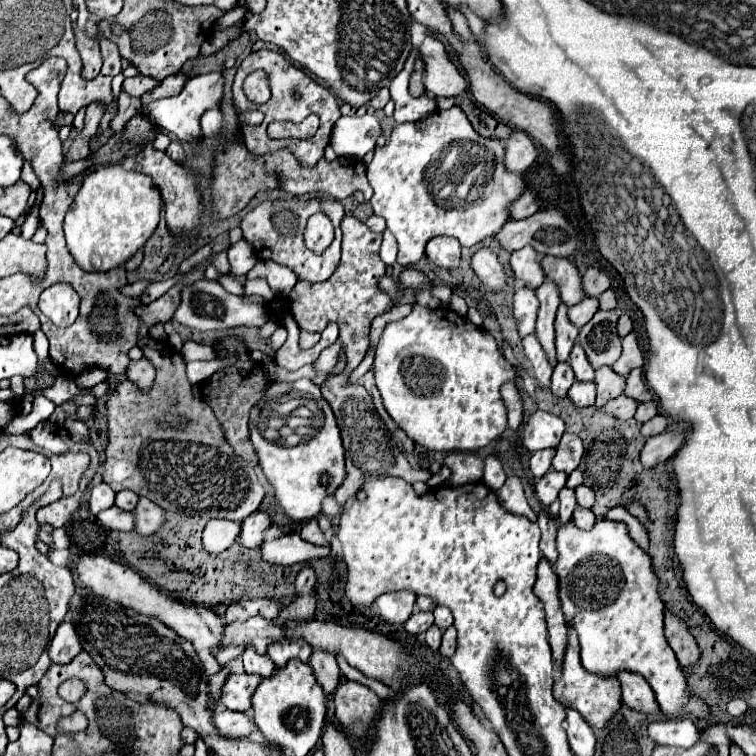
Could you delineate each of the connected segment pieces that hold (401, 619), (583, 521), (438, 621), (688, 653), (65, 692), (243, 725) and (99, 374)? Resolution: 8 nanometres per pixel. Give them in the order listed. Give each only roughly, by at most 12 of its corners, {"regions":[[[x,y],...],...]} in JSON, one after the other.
{"regions":[[[413,591],[383,593],[375,603],[387,623],[403,625],[411,617]],[[577,507],[573,523],[579,529],[591,529],[595,515],[591,509]],[[437,607],[435,625],[445,631],[453,625],[453,615],[447,607]],[[665,613],[665,637],[683,667],[697,659],[685,623]],[[69,679],[59,685],[67,703],[77,703],[85,695],[85,683]],[[219,711],[217,729],[223,735],[251,735],[257,727],[245,713]],[[96,368],[74,378],[77,386],[92,388],[104,382],[107,372]]]}

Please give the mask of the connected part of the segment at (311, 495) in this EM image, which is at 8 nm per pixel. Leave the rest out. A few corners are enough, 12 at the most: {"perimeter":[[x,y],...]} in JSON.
{"perimeter":[[309,379],[265,397],[321,399],[319,433],[295,447],[250,429],[261,471],[293,521],[321,513],[345,479],[337,419]]}

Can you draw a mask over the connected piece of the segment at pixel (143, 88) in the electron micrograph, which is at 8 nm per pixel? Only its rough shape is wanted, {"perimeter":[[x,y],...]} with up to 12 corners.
{"perimeter":[[137,75],[125,79],[123,91],[145,95],[161,81]]}

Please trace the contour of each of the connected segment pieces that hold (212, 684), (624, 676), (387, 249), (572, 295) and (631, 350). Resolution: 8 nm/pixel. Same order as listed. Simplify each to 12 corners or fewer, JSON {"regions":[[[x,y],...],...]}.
{"regions":[[[229,667],[209,679],[213,699],[221,697],[221,687],[229,677]],[[619,671],[621,699],[643,713],[659,711],[639,673]],[[388,229],[379,255],[386,265],[397,260],[397,241]],[[545,257],[545,277],[557,285],[561,303],[581,301],[581,275],[571,261]],[[635,333],[623,337],[623,353],[615,361],[617,375],[643,367]]]}

